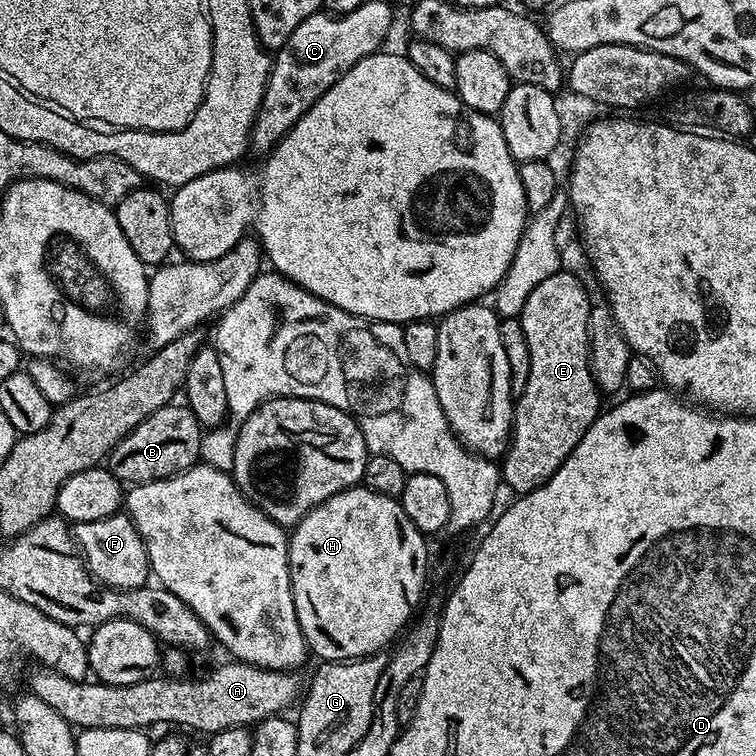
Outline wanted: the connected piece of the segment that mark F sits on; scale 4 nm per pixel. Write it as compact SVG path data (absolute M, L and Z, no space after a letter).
M127 514L107 516L94 522L75 525L74 535L78 551L88 566L92 579L105 588L142 588L149 583L148 551Z

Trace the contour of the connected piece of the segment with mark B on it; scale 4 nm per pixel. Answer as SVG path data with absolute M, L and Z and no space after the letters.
M168 403L162 406L160 412L150 414L150 418L146 418L141 424L134 426L134 430L130 430L130 434L126 434L126 438L122 438L122 442L118 442L118 446L114 446L114 450L106 461L106 467L109 472L114 474L116 480L128 486L149 484L155 480L165 480L171 476L177 476L179 472L185 472L200 460L201 435L202 425L198 422L198 418L194 418L187 403Z

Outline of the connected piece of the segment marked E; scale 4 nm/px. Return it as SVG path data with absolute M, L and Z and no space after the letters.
M561 270L550 274L526 298L526 306L518 317L522 326L522 334L526 334L526 346L530 346L530 378L526 378L526 390L514 404L514 423L512 438L508 451L502 457L502 480L513 488L513 493L523 494L530 490L538 490L554 473L562 462L578 446L578 442L586 434L602 411L600 399L602 393L597 388L590 366L590 346L588 345L588 323L593 301L588 300L588 292L584 284L572 272Z

